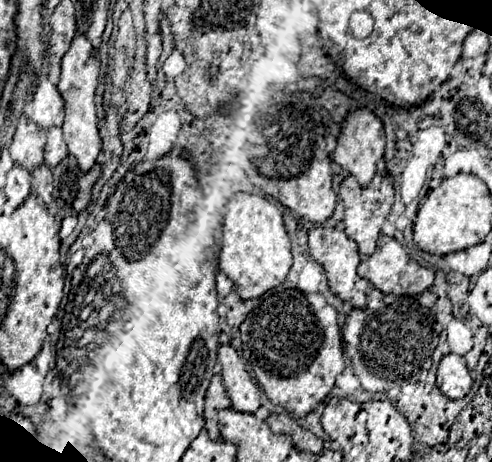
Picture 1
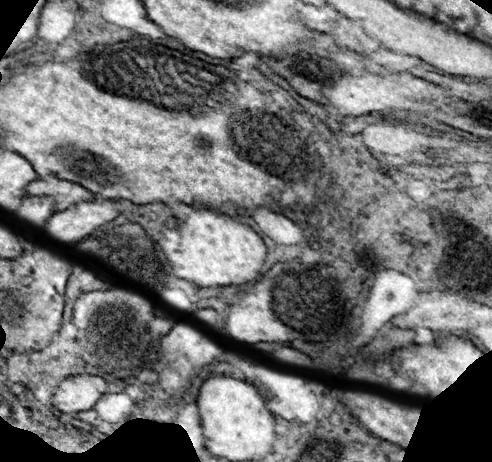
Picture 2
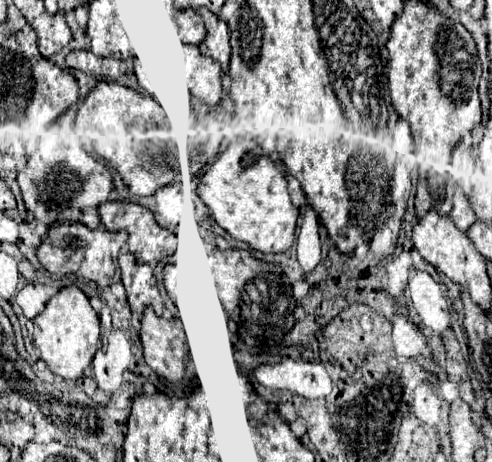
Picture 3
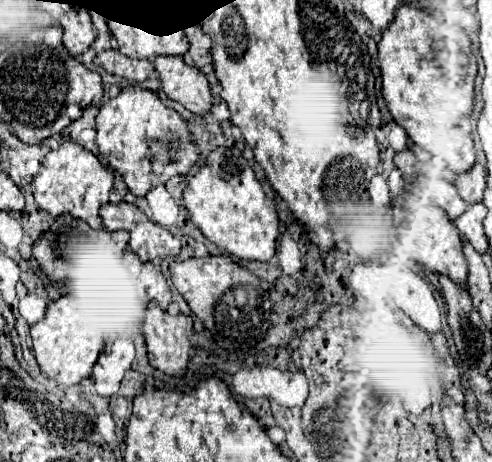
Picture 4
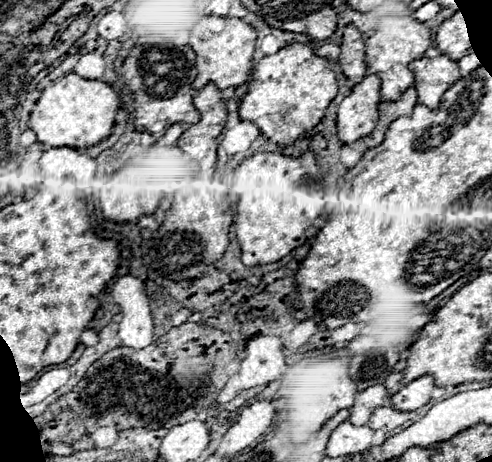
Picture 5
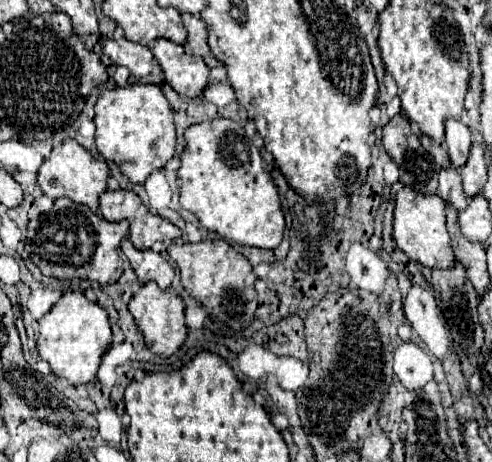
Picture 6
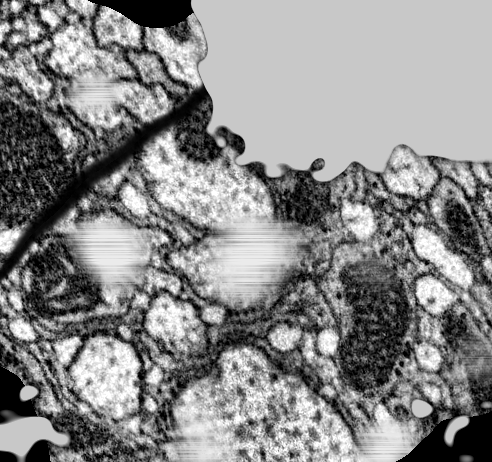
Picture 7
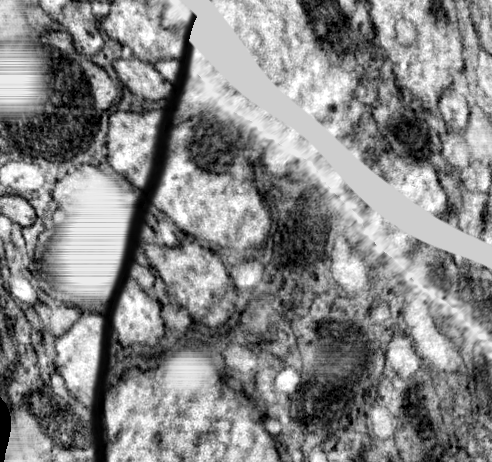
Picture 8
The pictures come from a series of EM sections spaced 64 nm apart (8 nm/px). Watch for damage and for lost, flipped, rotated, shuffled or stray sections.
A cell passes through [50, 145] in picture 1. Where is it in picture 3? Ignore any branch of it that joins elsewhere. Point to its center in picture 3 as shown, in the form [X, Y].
[463, 215]

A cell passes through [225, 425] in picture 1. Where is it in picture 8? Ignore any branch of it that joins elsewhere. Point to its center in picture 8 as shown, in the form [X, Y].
[134, 21]

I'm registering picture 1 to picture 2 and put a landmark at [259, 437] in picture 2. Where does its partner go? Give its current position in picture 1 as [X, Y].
[465, 185]

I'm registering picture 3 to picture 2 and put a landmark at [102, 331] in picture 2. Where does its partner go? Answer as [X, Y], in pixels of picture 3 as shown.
[50, 175]

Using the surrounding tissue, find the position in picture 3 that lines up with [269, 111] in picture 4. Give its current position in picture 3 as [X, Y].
[280, 99]

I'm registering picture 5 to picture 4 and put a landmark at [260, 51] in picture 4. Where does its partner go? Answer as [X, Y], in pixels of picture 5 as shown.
[417, 170]

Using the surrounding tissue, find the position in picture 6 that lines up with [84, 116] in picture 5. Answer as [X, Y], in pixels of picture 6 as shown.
[79, 328]

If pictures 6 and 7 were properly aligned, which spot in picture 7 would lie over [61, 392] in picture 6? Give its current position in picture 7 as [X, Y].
[108, 429]

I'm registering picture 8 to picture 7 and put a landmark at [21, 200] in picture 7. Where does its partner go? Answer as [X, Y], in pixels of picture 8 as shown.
[39, 135]

